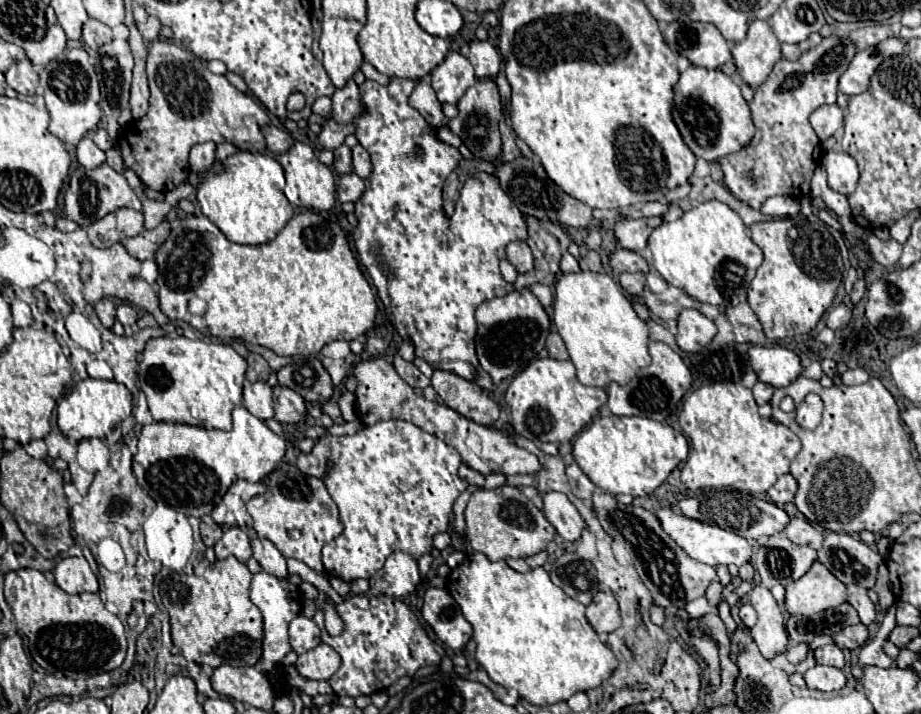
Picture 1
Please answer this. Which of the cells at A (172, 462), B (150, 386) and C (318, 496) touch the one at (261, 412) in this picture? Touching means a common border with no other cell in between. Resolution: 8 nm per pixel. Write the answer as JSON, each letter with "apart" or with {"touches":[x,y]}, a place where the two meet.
{"A":{"touches":[252,413]},"B":{"touches":[242,391]},"C":"apart"}

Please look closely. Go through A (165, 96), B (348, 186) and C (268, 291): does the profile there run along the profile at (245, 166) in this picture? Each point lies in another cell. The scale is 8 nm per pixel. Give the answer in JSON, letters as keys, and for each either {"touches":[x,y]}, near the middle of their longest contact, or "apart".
{"A":{"touches":[252,151]},"B":"apart","C":{"touches":[244,243]}}

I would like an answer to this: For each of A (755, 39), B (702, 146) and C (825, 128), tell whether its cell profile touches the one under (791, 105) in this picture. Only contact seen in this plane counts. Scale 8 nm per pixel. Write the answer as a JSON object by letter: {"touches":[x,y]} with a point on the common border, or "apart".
{"A":{"touches":[769,72]},"B":{"touches":[750,139]},"C":{"touches":[811,124]}}

